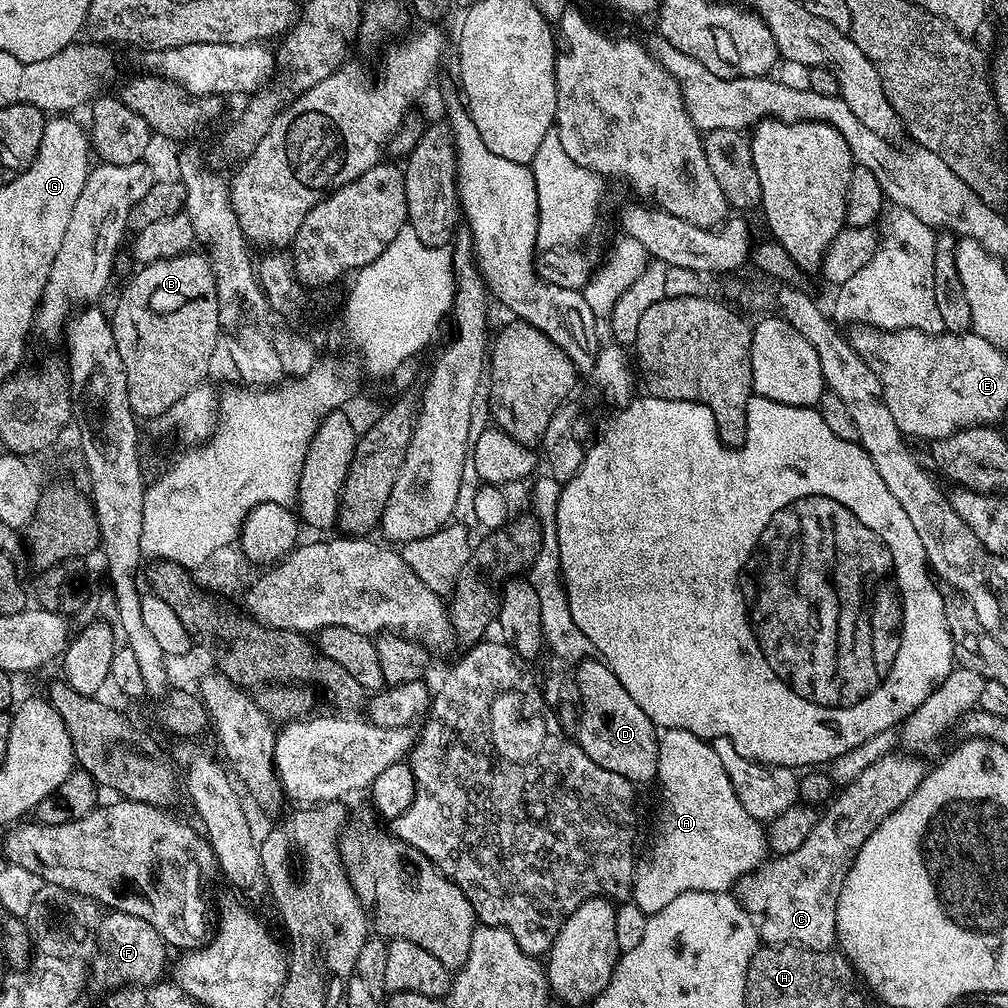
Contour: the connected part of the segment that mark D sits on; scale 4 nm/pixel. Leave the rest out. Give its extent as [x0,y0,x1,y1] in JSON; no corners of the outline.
[574,659,660,786]

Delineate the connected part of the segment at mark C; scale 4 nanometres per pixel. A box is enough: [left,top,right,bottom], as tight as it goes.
[734,754,926,952]

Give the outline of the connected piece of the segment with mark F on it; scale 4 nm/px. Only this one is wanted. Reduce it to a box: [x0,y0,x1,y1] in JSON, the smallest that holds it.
[90,911,168,990]

